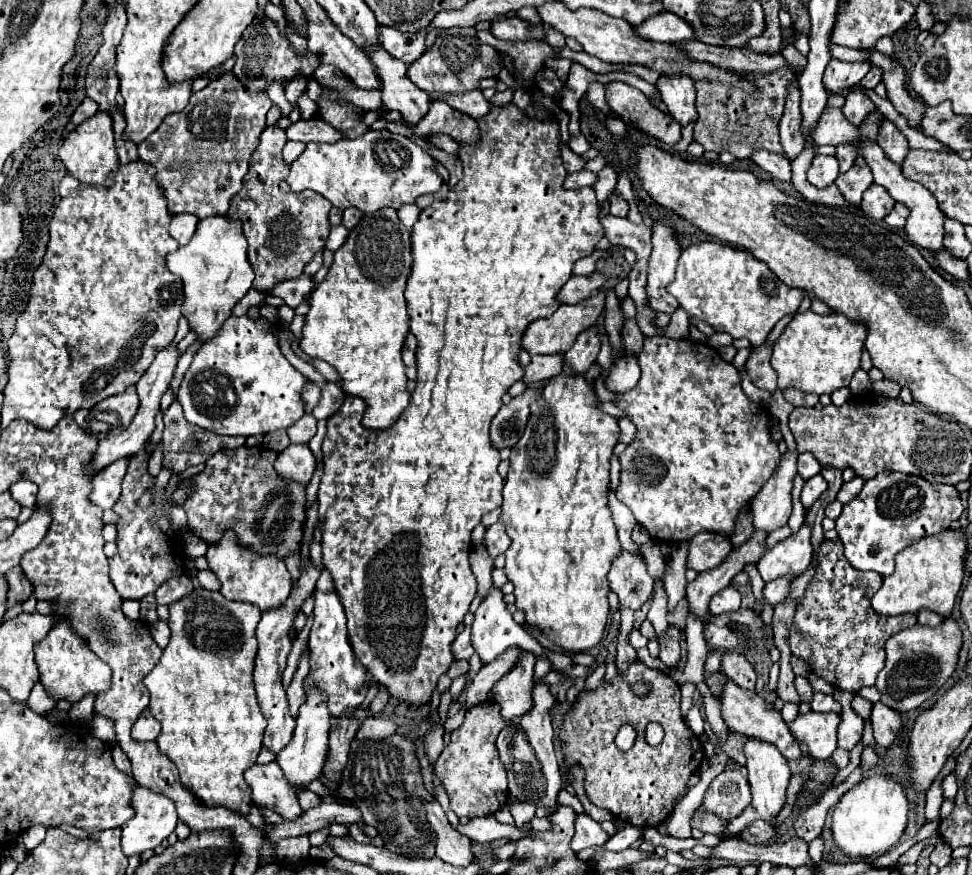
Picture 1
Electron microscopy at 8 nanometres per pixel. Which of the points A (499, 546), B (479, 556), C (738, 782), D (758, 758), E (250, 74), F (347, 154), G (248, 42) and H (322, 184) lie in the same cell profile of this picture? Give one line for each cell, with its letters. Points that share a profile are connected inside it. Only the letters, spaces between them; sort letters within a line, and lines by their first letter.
A
B
C
D
E G
F H

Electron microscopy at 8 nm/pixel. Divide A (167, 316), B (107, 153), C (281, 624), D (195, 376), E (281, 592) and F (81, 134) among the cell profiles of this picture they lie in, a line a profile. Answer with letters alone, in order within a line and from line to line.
A
B F
C
D
E

